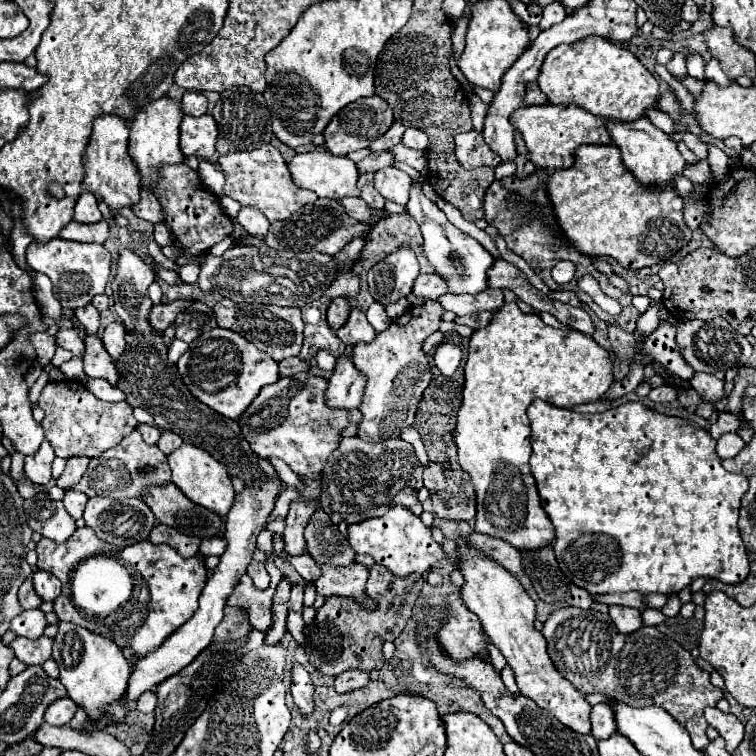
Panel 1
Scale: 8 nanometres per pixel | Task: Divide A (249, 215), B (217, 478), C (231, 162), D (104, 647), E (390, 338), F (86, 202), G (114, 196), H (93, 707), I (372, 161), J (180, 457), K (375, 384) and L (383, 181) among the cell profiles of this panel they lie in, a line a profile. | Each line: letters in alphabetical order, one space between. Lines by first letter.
A
B J
C
D H
E K
F
G
I
L

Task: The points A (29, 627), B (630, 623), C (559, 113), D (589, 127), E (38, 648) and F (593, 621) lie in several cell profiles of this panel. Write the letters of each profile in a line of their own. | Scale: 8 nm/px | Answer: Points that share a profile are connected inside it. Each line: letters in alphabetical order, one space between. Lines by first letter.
A
B
C D
E
F

